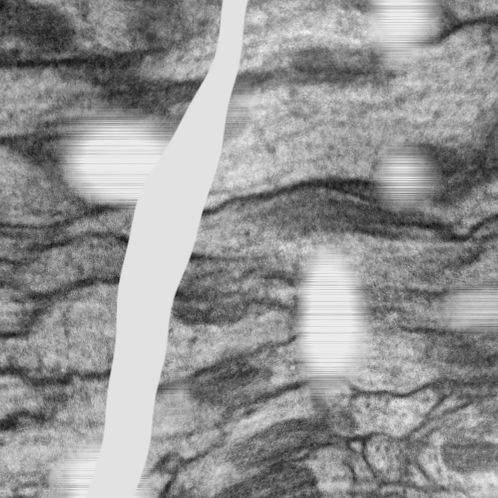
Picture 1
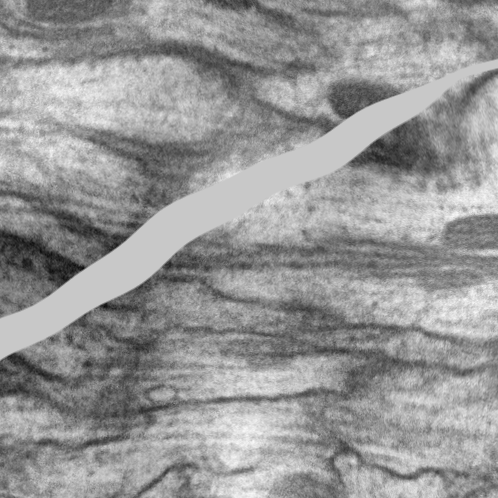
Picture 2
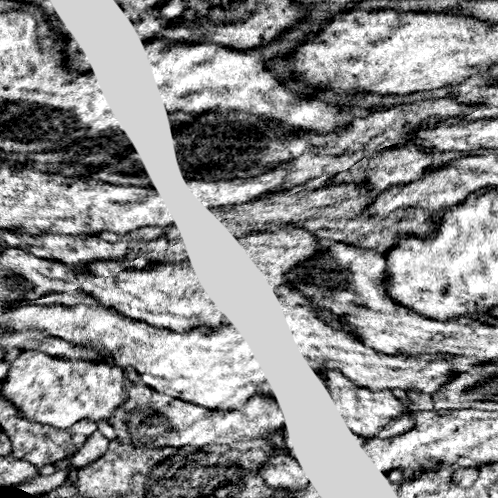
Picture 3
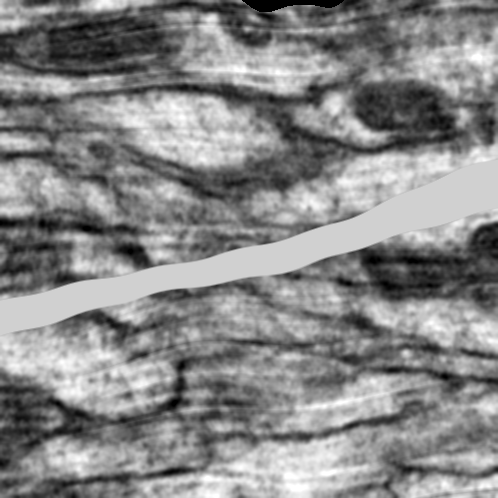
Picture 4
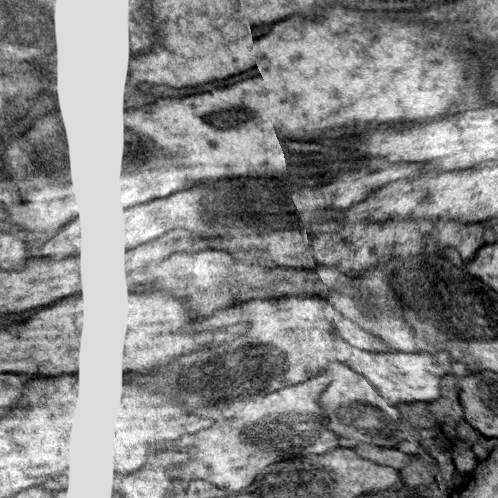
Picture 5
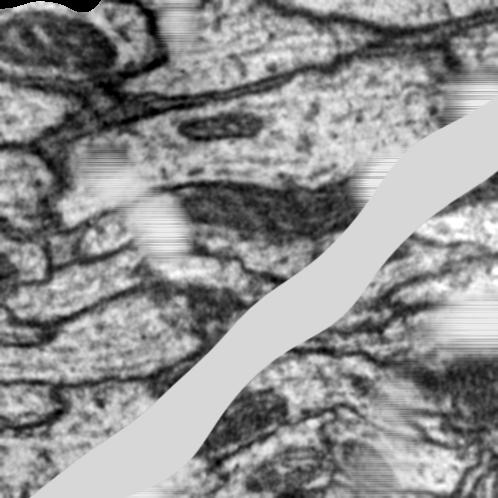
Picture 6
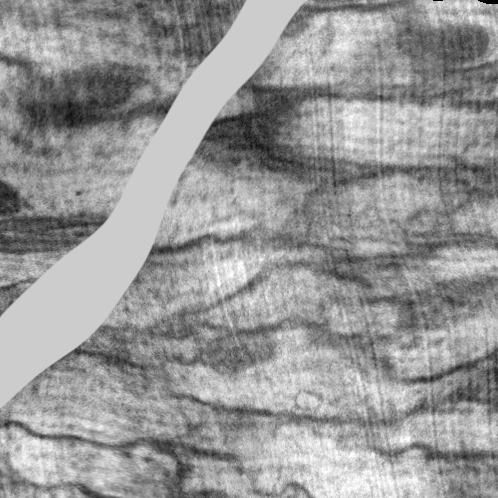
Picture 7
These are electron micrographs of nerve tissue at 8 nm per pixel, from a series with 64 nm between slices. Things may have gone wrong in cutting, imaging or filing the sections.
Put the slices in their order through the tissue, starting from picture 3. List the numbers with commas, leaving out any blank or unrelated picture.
3, 4, 2, 7, 1, 6, 5

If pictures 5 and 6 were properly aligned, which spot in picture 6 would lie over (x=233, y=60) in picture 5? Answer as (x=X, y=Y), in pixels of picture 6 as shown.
(x=242, y=72)

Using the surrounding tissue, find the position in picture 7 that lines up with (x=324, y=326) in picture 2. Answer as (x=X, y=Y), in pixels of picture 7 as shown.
(x=170, y=332)

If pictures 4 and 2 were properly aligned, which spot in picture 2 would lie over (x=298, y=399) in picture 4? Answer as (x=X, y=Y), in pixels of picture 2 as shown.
(x=243, y=369)

